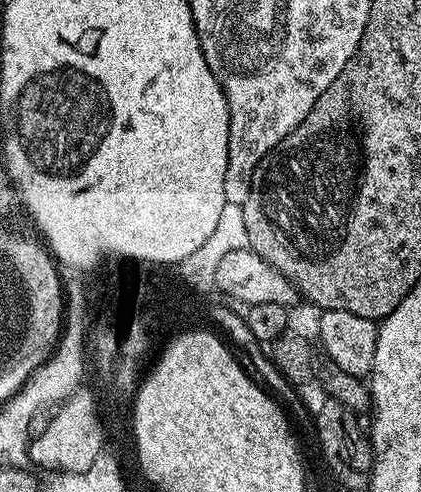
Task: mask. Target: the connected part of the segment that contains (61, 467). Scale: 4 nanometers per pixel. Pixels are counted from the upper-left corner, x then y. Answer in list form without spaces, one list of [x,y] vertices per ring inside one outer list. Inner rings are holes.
[[[78,390],[69,396],[50,414],[49,424],[43,437],[32,440],[29,444],[28,462],[34,468],[46,467],[49,473],[68,473],[77,475],[93,466],[98,455],[102,454],[103,432],[101,418],[95,410],[95,395],[92,390]]]

